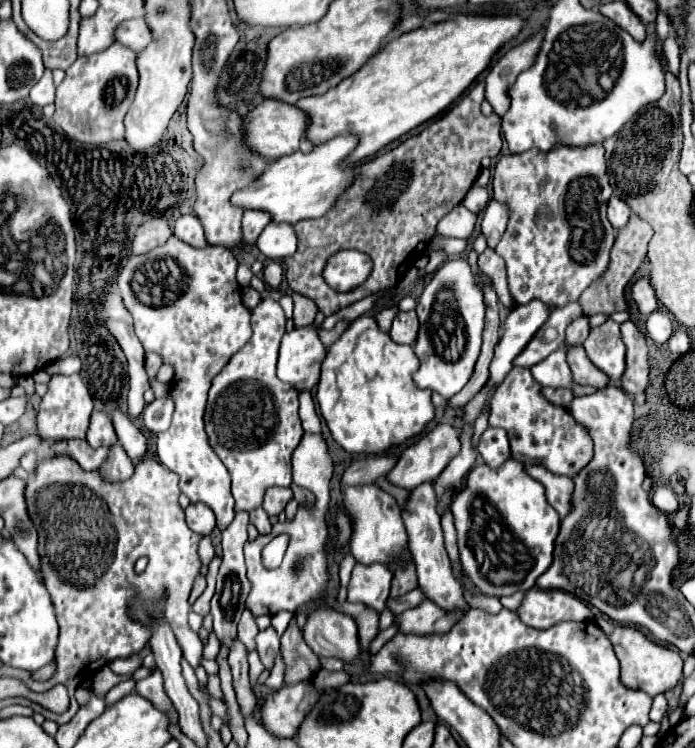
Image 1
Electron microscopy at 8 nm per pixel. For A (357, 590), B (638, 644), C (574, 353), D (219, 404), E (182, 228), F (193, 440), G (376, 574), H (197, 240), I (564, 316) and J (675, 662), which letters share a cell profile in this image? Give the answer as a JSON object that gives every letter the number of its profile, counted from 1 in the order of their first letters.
{"A":1,"B":2,"C":3,"D":4,"E":5,"F":6,"G":1,"H":5,"I":7,"J":2}

